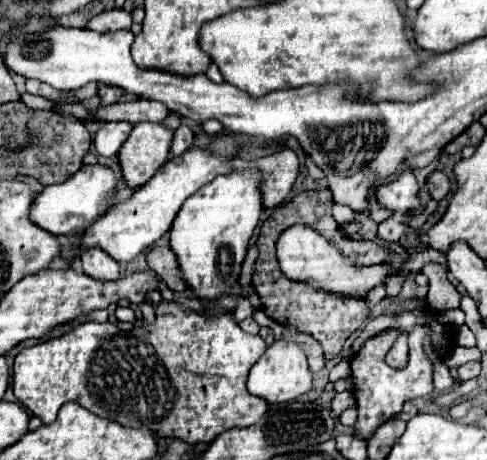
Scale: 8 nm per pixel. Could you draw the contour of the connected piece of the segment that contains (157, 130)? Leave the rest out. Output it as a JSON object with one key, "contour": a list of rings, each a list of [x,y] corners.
{"contour":[[[135,124],[117,158],[127,188],[143,186],[169,158],[173,130],[163,124]]]}

